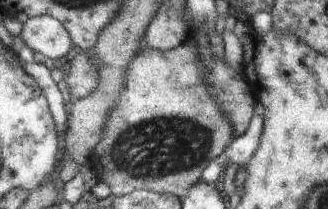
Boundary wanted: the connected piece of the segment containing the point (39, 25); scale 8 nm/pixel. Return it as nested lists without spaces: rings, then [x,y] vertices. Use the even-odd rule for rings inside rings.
[[[54,16],[30,17],[24,23],[21,35],[36,53],[42,53],[50,59],[66,57],[74,49],[72,33]]]

